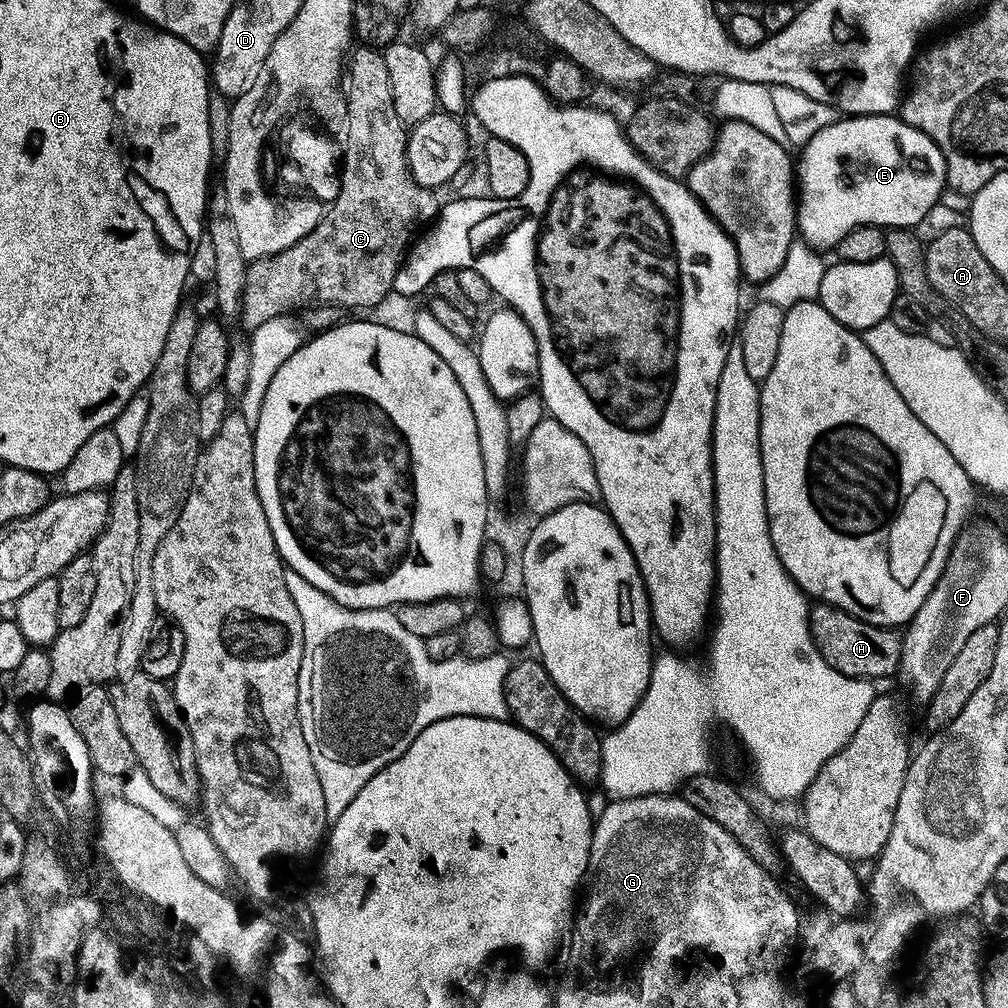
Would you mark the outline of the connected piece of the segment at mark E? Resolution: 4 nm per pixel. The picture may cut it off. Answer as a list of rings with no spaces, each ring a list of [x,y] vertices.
[[[888,114],[884,124],[872,132],[872,116],[868,128],[833,128],[818,130],[810,142],[803,145],[804,161],[798,164],[798,232],[803,243],[813,250],[835,249],[846,234],[864,224],[890,228],[915,229],[928,216],[932,207],[940,203],[940,194],[946,188],[946,166],[942,150],[921,128],[905,124]]]

